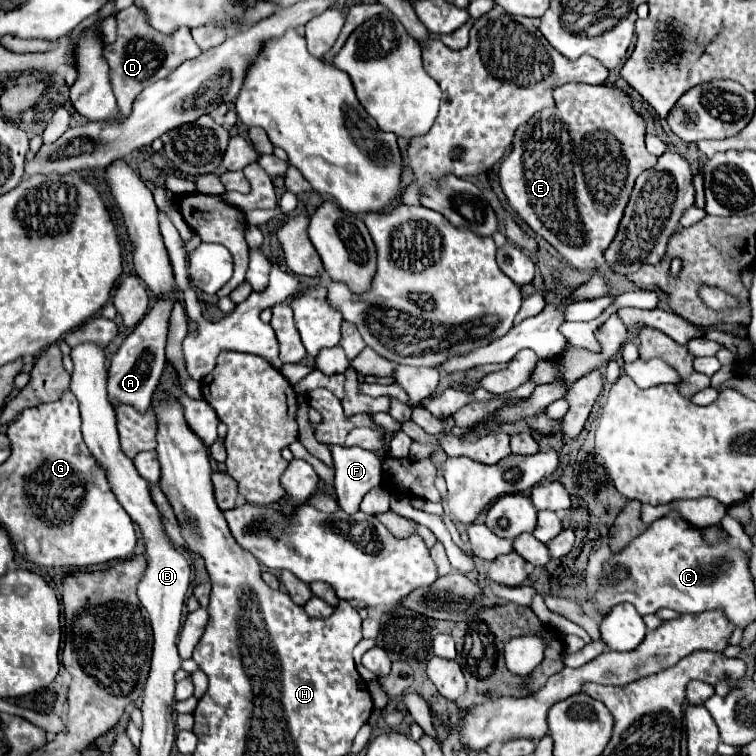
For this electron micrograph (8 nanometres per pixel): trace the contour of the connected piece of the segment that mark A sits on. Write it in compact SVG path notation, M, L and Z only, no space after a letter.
M175 294L161 296L153 308L143 316L143 320L135 326L135 330L121 344L119 352L113 356L107 378L107 392L113 404L131 404L139 412L147 412L151 406L151 396L159 384L159 378L165 368L165 342L167 342L167 326L169 314L175 302Z

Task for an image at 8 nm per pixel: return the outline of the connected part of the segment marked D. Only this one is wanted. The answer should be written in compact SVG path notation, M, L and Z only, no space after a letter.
M129 6L121 10L117 14L117 22L117 40L105 46L105 58L111 66L111 84L119 110L123 116L129 116L137 94L145 86L169 76L181 62L197 58L201 54L201 48L195 44L189 28L179 28L173 34L153 30L153 26L149 26L145 18L145 10L141 10L139 6Z

